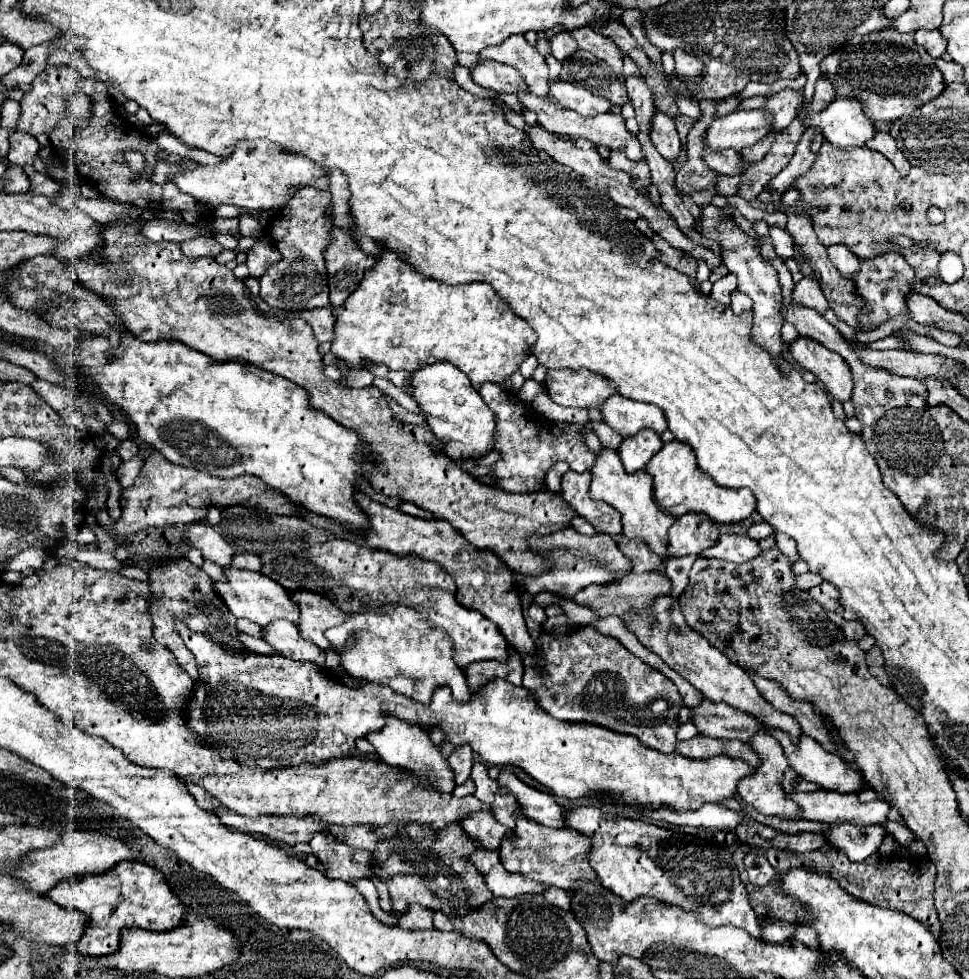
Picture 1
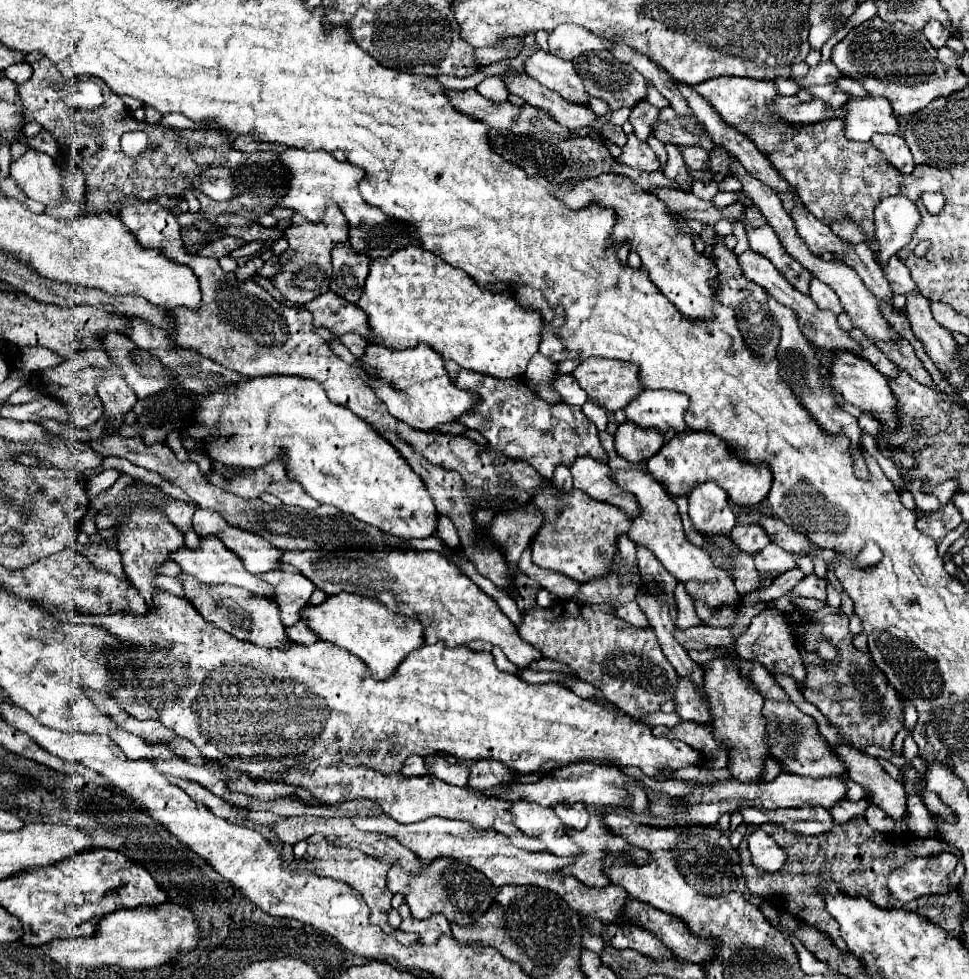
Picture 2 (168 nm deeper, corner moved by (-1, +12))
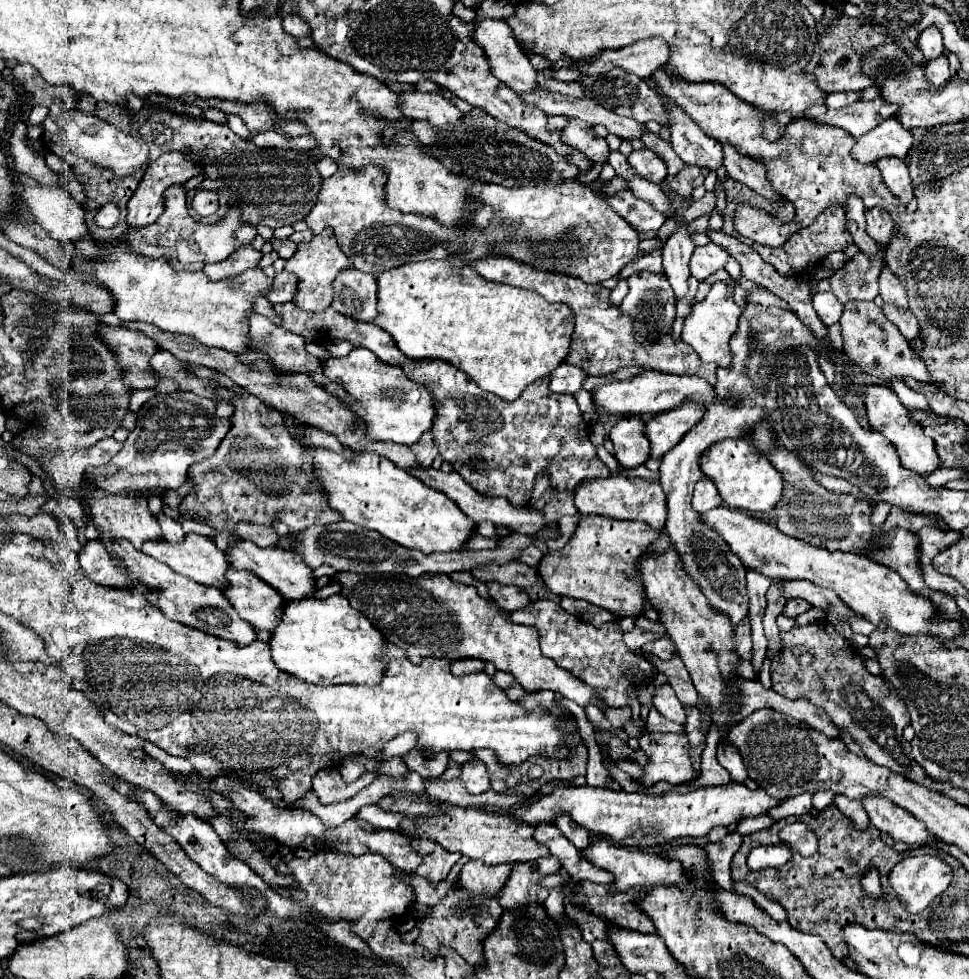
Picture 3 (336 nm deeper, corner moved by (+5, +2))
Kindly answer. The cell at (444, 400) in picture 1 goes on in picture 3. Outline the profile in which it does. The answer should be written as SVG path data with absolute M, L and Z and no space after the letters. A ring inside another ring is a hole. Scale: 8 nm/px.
M352 348L352 352L344 358L328 358L322 362L322 368L330 380L340 380L344 384L352 400L348 402L348 408L354 410L360 420L364 420L370 440L390 440L412 446L424 432L432 428L436 416L432 392L424 384L408 380L400 366L384 364L370 350ZM392 392L398 392L400 396L388 396Z

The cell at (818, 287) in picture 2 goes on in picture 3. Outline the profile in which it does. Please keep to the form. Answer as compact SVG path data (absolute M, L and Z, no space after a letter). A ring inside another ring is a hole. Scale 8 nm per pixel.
M822 292L822 294L814 294L812 296L812 304L814 304L814 310L818 312L818 318L826 324L826 326L832 326L838 322L838 318L842 316L842 304L836 300L834 294L828 294L828 292Z

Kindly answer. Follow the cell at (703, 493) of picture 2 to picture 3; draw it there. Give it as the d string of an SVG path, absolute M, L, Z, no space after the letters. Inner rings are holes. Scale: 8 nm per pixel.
M708 478L698 480L698 484L694 488L694 496L692 496L692 508L698 514L702 514L702 512L708 512L720 504L722 504L722 498L718 496L716 486L712 486L712 482Z

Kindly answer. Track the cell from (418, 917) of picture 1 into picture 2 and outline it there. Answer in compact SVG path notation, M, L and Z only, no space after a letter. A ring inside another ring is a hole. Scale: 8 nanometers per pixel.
M436 914L432 918L426 918L426 920L416 920L416 918L406 918L402 920L400 924L400 930L404 932L414 932L414 934L420 934L422 936L422 942L424 944L434 944L442 934L446 936L452 936L452 930L450 930L450 922L442 916L442 914Z

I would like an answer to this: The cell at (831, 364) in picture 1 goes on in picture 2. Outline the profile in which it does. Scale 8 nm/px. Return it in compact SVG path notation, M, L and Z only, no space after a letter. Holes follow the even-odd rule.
M842 352L834 356L832 368L830 368L830 386L850 404L860 408L862 412L868 412L872 418L876 418L884 428L892 430L898 426L898 400L894 392L888 386L888 378L880 374L868 360L862 360L854 356L852 352Z

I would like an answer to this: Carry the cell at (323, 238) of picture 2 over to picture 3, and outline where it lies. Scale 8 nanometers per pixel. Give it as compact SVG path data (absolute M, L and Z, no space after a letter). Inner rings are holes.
M324 230L322 234L314 236L310 242L300 242L296 254L286 260L286 270L300 278L300 286L296 288L296 298L292 298L296 308L310 310L310 312L318 312L318 310L328 308L332 302L332 286L330 286L332 280L336 278L336 274L340 270L350 268L350 266L352 266L352 262L348 262L346 254L336 244L332 230Z

